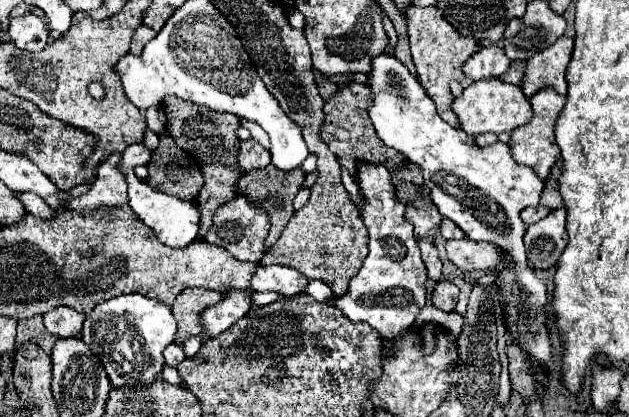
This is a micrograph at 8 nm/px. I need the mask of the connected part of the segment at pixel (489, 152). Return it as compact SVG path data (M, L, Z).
M384 53L372 61L372 73L368 73L374 101L370 105L370 119L378 137L386 147L394 147L416 163L424 173L424 183L430 189L432 203L442 217L452 219L470 241L488 241L502 249L502 269L494 273L494 285L504 295L504 327L510 335L510 343L522 349L528 357L528 365L534 375L536 393L542 399L546 385L540 381L552 367L552 343L546 327L548 319L548 291L528 267L522 235L526 223L520 219L520 211L528 205L538 205L544 181L532 173L526 165L512 161L510 147L496 141L494 145L478 147L472 135L450 127L436 113L434 101L426 95L424 87L408 73L408 69L390 53Z

